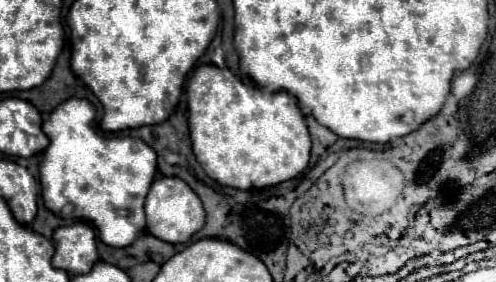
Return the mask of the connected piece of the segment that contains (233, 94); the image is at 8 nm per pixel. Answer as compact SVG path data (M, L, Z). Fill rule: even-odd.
M204 64L190 75L186 84L186 96L192 150L196 160L212 180L220 182L222 186L250 190L280 184L284 180L296 178L306 170L312 140L296 98L286 94L286 91L267 92L264 87L248 86L238 80L228 68L222 70L214 64Z

